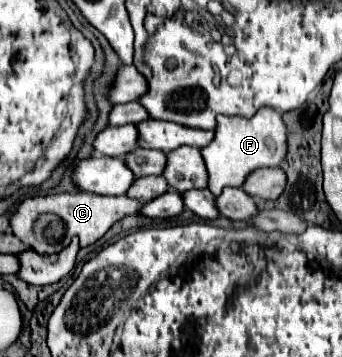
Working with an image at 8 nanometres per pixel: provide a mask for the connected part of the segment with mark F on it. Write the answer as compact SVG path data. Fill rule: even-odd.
M260 107L260 111L246 119L240 115L218 117L216 139L204 147L204 161L208 167L208 189L218 197L224 187L242 187L246 177L260 167L278 167L288 153L288 131L282 115L272 107Z

